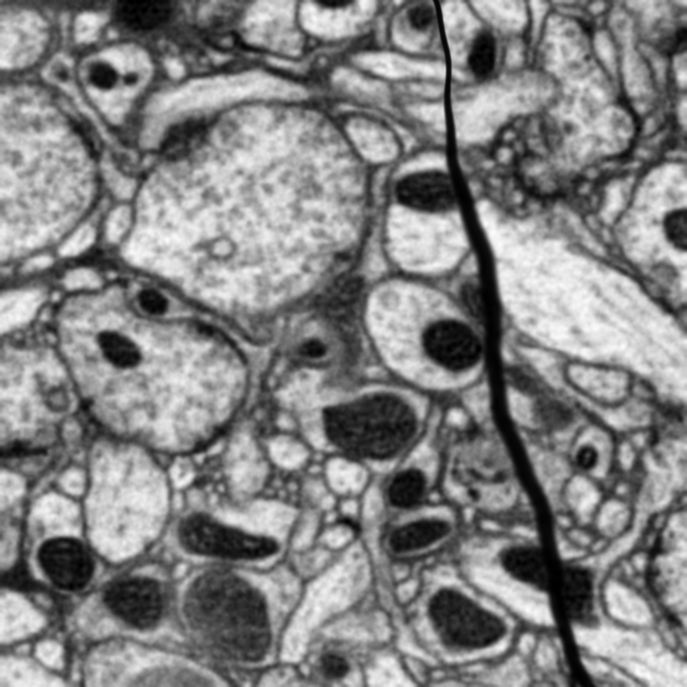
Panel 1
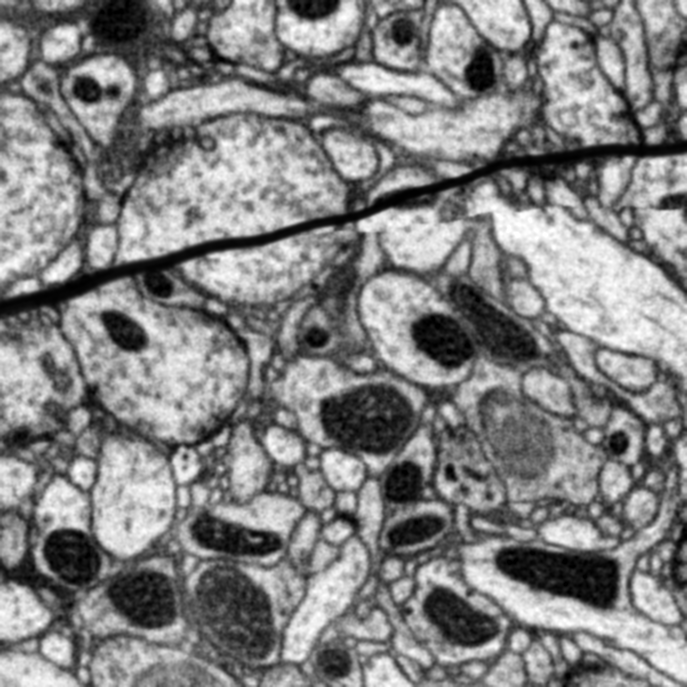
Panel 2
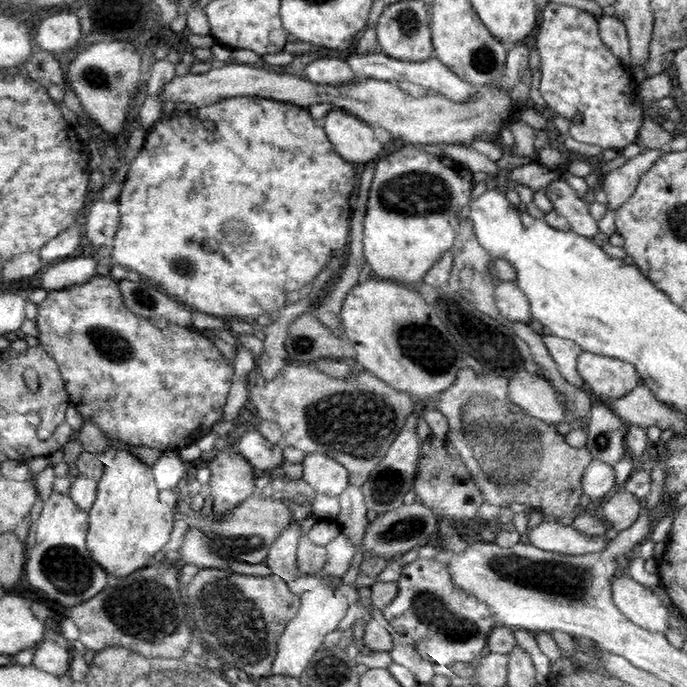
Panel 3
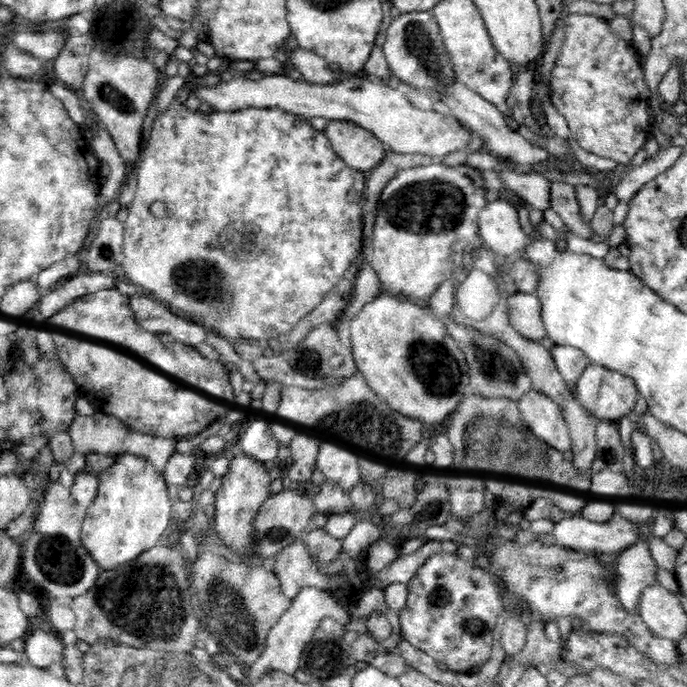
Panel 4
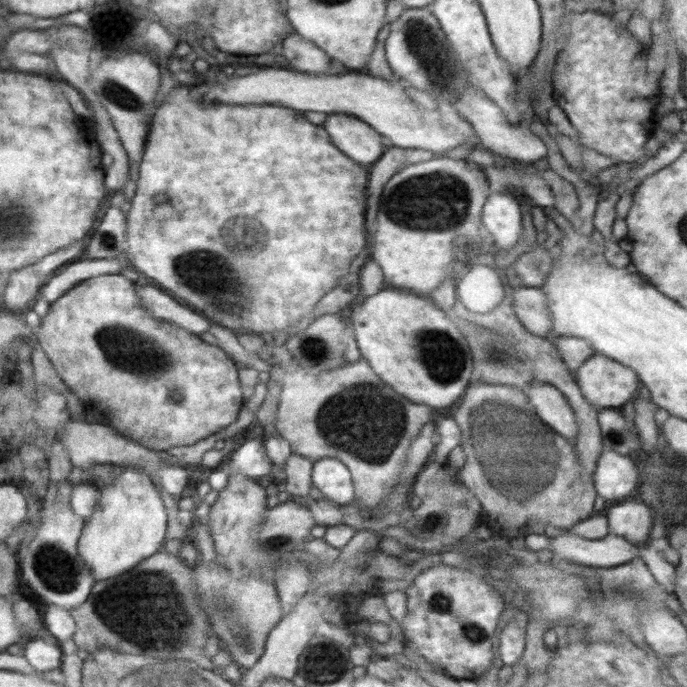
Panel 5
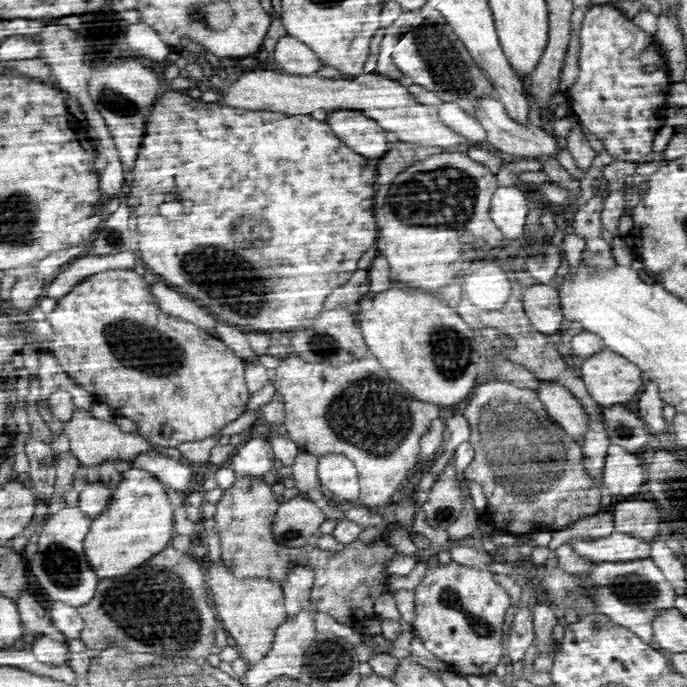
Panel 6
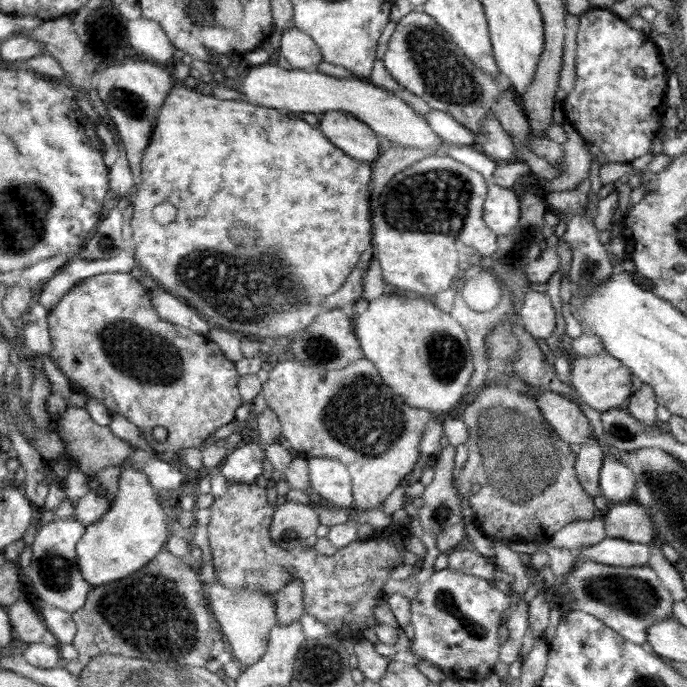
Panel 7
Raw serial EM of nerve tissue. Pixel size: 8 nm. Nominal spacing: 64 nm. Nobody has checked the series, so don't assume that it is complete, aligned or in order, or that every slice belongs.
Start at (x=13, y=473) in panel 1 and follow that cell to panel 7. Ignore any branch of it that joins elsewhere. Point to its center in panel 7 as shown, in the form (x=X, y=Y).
(x=7, y=515)

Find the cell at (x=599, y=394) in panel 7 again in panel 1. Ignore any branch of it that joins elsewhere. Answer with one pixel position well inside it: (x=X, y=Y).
(x=613, y=385)

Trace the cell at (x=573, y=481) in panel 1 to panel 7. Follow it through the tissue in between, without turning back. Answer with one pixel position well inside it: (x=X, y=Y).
(x=617, y=482)

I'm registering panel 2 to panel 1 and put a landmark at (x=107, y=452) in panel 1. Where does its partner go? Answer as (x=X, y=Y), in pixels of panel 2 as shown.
(x=113, y=440)

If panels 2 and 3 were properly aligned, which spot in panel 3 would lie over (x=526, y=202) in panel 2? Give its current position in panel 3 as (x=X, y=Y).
(x=533, y=208)

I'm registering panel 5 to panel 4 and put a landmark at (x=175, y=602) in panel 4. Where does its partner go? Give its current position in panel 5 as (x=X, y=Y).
(x=173, y=608)

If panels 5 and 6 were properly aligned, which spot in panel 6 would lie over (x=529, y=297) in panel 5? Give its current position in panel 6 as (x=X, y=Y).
(x=536, y=293)

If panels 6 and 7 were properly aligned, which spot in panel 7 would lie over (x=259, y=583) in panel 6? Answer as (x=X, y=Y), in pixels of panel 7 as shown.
(x=252, y=587)

